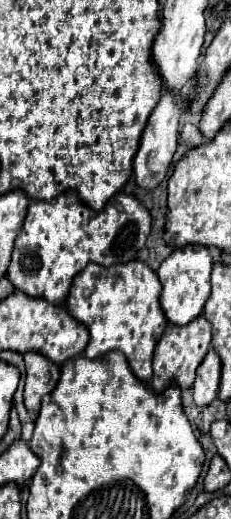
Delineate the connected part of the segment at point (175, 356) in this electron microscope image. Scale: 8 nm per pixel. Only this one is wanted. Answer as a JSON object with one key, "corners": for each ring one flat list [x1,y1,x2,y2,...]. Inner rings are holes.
{"corners":[[203,315,199,319,195,319,195,323,189,323,187,327,167,327,167,331,163,333,163,339,159,339,157,347,155,347,155,355,153,355,153,379,151,379,151,389,155,393,163,391,165,387,169,387,171,383,175,383,179,389,189,389,195,381,195,371,199,367,199,363,203,361,203,357,207,355,211,345,211,323,207,323,203,319]]}

